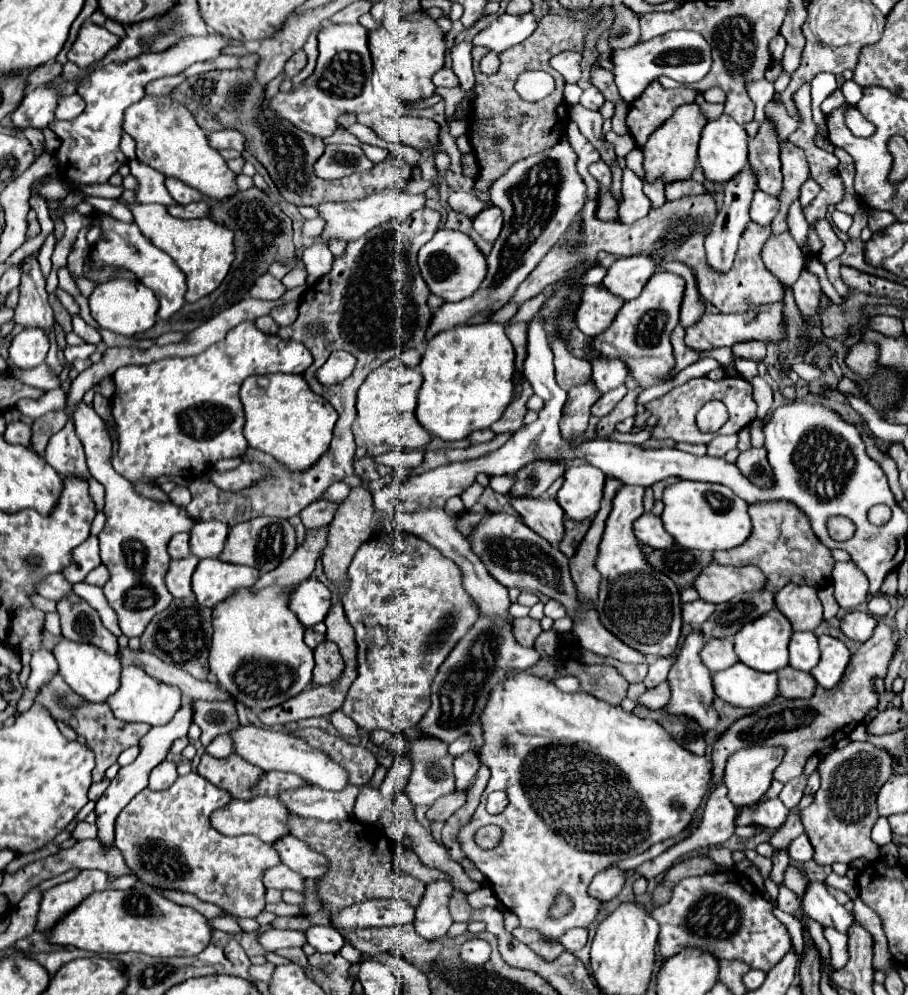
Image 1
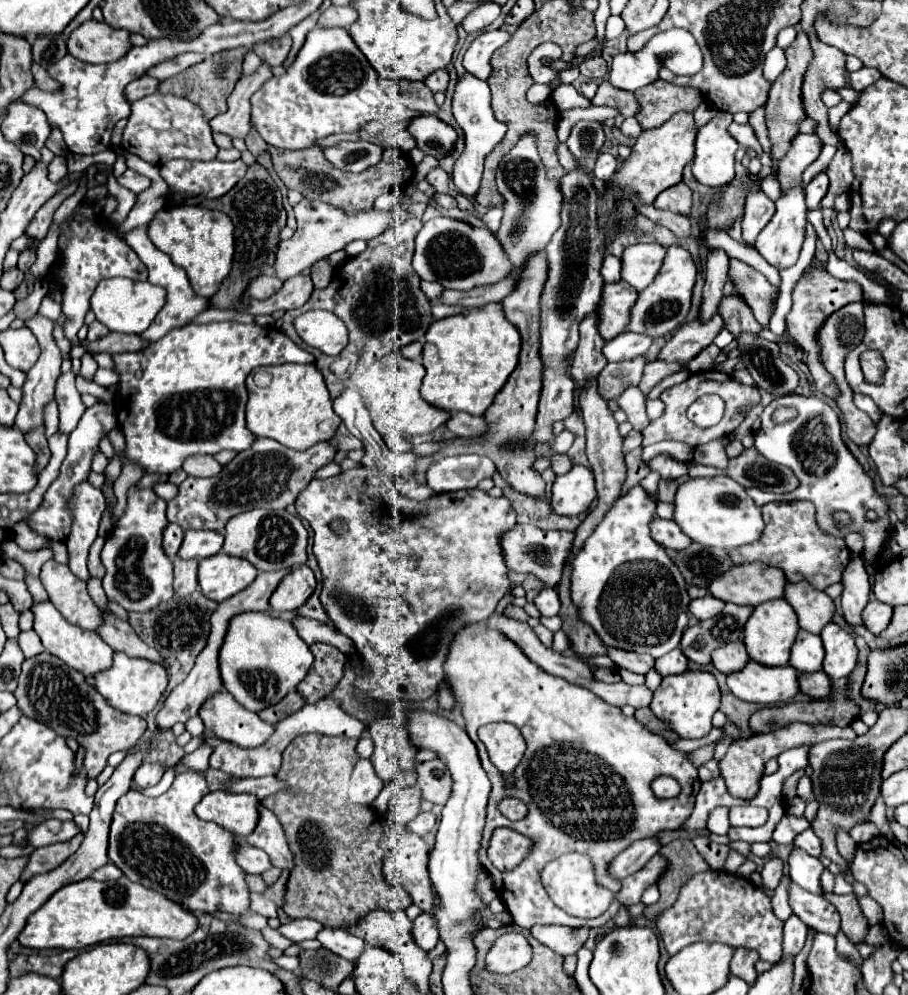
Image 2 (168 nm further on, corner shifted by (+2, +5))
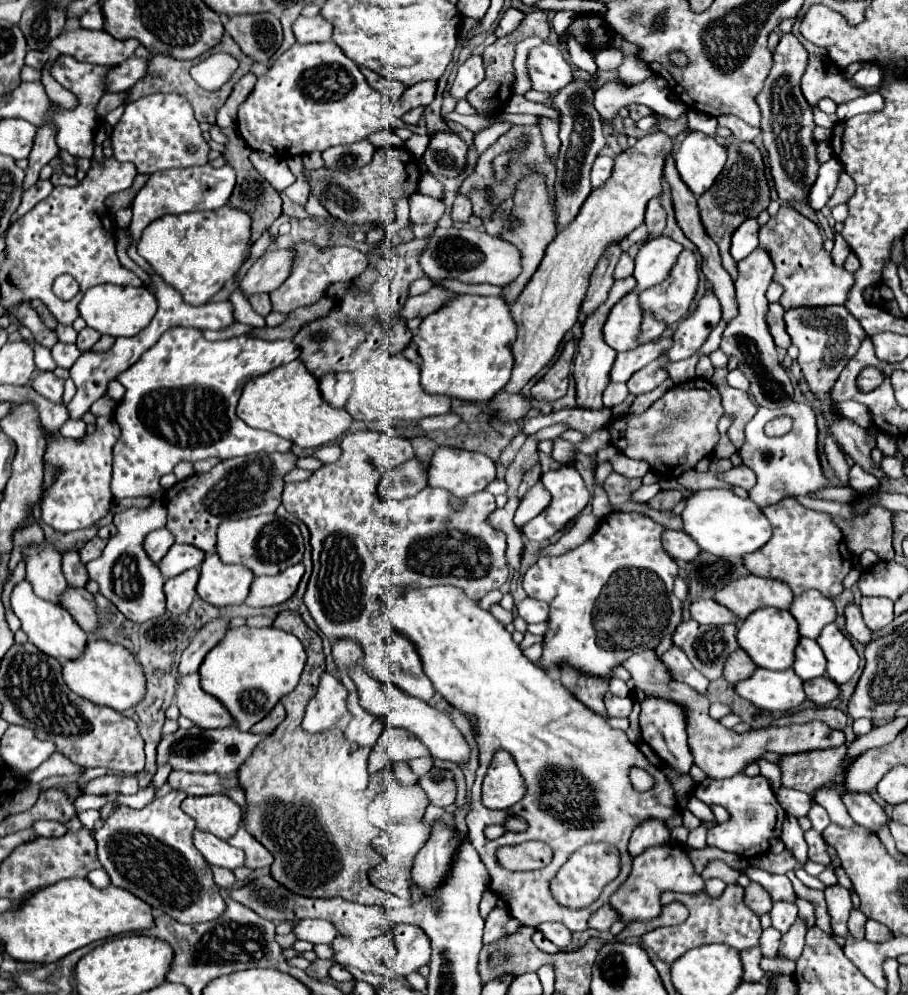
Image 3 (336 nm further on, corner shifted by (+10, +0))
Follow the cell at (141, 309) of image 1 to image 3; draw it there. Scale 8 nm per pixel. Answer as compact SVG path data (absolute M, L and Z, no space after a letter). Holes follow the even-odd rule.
M99 284L89 290L85 290L81 302L79 302L81 318L87 322L89 328L95 328L101 334L109 336L135 336L141 332L151 318L157 312L157 300L153 294L149 294L143 286L117 286L117 284Z

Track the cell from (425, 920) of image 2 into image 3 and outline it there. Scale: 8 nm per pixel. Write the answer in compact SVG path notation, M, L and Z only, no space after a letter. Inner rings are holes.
M397 924L395 926L397 938L397 956L391 970L399 976L407 976L415 972L419 966L429 962L431 946L427 934L413 924Z

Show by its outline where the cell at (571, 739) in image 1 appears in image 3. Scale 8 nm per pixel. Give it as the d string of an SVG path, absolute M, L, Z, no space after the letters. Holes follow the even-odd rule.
M429 586L429 588L411 588L405 590L401 596L393 600L393 606L389 608L389 618L391 626L395 632L401 636L409 638L415 644L415 650L423 662L423 670L427 678L433 682L435 690L443 694L445 700L449 700L461 714L473 714L477 716L477 726L479 726L479 768L477 768L477 778L471 790L471 810L467 814L467 826L469 826L469 842L473 848L479 852L481 862L487 866L491 874L491 890L497 892L497 898L501 898L511 916L521 920L523 926L533 926L537 928L541 922L561 922L565 924L571 932L583 932L587 930L587 920L589 916L601 908L603 904L609 902L609 896L627 880L631 872L631 856L627 852L631 832L639 820L645 820L647 816L655 816L661 820L671 818L673 814L679 812L675 794L671 784L667 782L665 774L647 762L647 758L639 752L639 748L627 738L625 732L615 732L603 716L595 716L593 712L587 712L567 688L559 680L553 680L547 672L543 672L537 664L533 664L529 658L523 656L521 648L513 642L511 634L503 628L503 624L491 616L489 610L483 610L479 602L467 598L467 594L455 586ZM497 750L505 750L513 756L517 768L521 770L521 776L527 784L527 794L523 796L521 802L507 810L489 810L481 804L481 787L485 772L491 764L491 758ZM639 766L647 770L655 786L645 792L637 792L631 786L629 780L629 768ZM507 814L515 814L527 822L525 832L505 832L503 836L489 840L485 838L483 830L489 824L499 824L503 826L507 820ZM527 840L543 840L551 846L553 850L553 860L539 870L529 870L529 872L511 872L505 870L497 862L497 850L507 844L521 844ZM589 842L611 842L621 850L621 872L619 876L603 890L601 898L595 900L591 906L583 909L569 909L560 906L551 895L549 882L557 874L557 870L563 866L563 860L567 860L579 846L589 844Z

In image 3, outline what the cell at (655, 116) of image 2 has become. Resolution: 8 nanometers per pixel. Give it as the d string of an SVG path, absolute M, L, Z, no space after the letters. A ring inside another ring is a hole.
M683 114L681 118L677 120L669 120L665 116L657 116L659 122L657 122L657 130L663 130L665 134L669 134L671 138L675 138L677 134L681 134L685 128L687 128L687 116Z

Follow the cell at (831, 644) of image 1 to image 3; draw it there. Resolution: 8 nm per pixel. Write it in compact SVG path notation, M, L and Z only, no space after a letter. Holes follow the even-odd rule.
M827 624L817 638L817 644L827 658L827 676L837 684L849 682L859 668L859 654L855 652L849 636L845 636L837 624Z

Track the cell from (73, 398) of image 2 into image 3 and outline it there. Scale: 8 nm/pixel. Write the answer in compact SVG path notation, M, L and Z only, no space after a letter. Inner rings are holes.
M37 372L31 380L31 388L51 402L61 402L63 380L57 378L53 372Z

